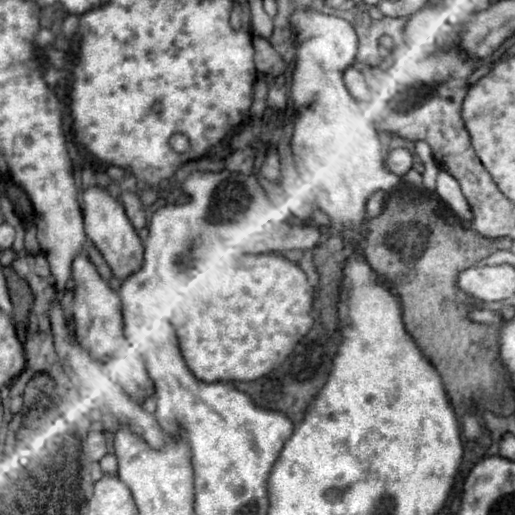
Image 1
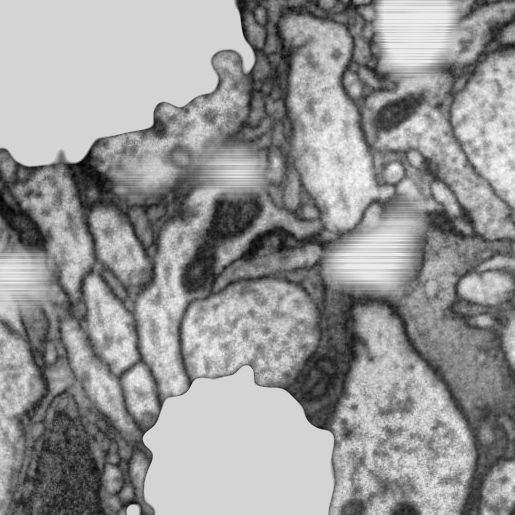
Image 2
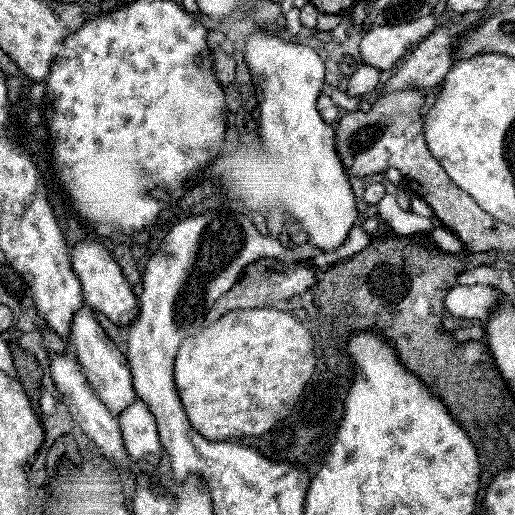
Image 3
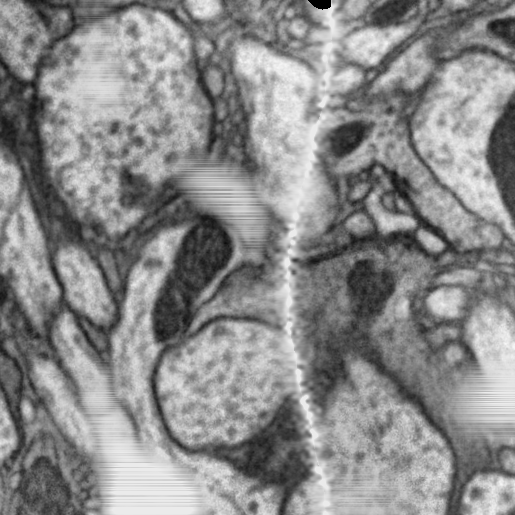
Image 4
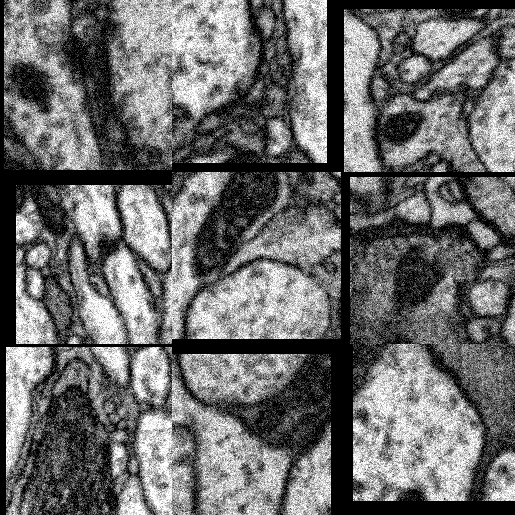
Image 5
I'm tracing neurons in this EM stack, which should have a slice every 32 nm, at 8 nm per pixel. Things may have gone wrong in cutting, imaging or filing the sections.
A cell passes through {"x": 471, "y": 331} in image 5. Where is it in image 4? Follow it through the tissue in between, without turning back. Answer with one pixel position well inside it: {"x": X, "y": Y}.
{"x": 444, "y": 334}

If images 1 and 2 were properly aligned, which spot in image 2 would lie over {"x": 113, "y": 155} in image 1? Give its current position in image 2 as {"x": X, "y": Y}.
{"x": 117, "y": 175}

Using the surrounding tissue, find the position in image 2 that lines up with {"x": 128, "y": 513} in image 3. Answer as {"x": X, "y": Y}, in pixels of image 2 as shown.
{"x": 122, "y": 473}

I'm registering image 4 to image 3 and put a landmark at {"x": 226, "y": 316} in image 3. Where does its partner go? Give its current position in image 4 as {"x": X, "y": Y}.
{"x": 208, "y": 325}

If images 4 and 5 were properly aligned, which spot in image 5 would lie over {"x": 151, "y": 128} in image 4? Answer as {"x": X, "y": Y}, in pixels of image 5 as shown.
{"x": 198, "y": 58}

